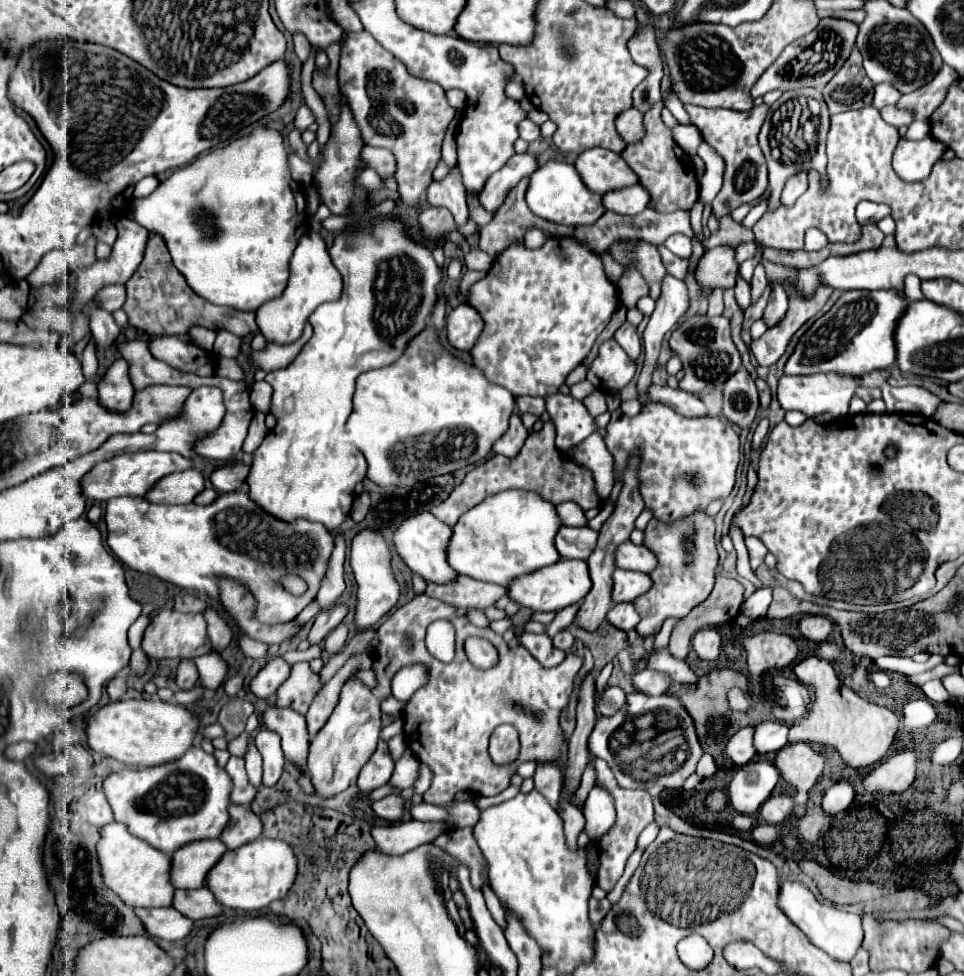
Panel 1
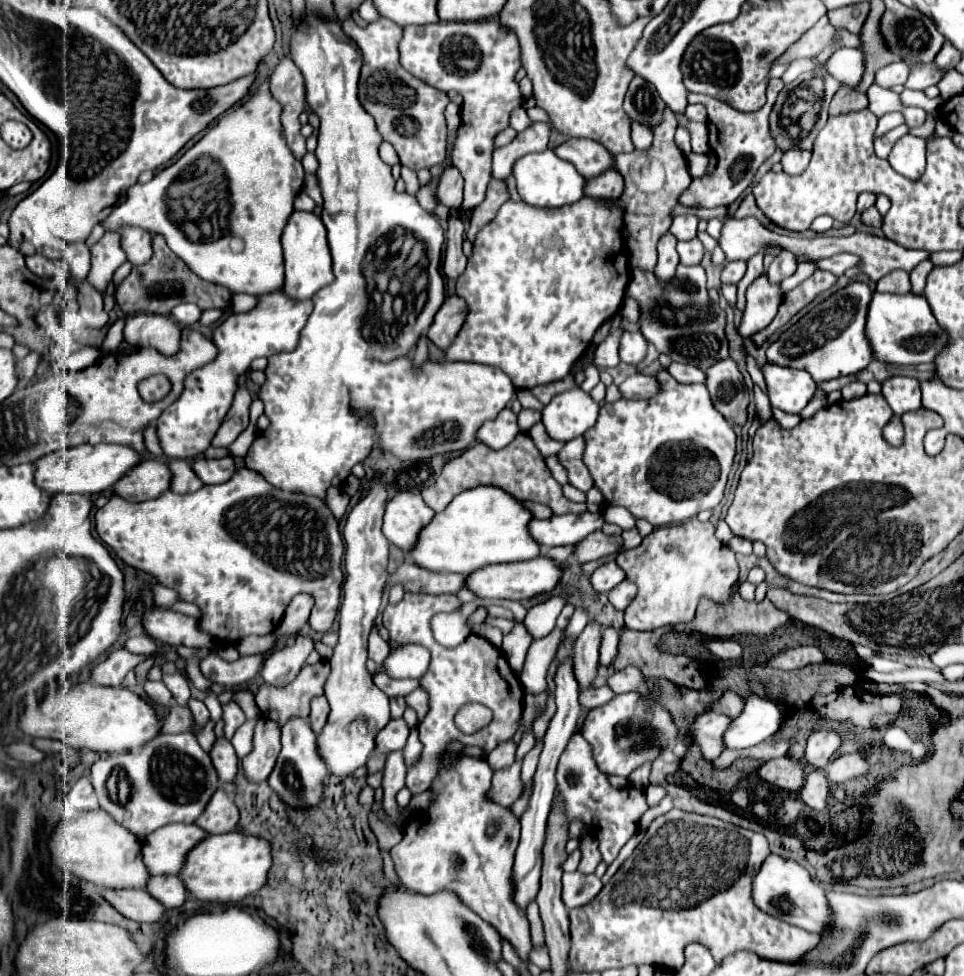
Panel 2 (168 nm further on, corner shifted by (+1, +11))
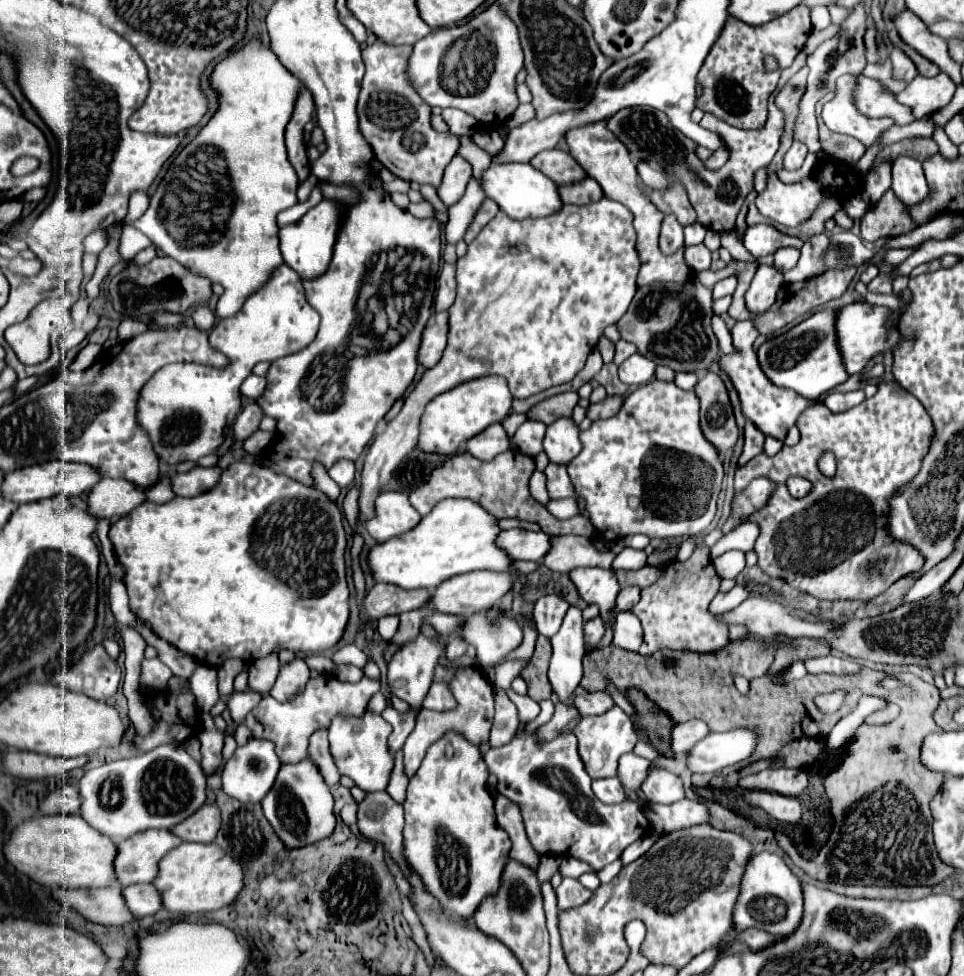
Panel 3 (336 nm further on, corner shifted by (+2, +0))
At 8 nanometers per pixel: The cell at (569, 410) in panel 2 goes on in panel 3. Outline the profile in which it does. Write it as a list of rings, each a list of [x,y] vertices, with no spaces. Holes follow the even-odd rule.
[[[558,418],[554,424],[550,424],[544,438],[544,452],[548,454],[550,462],[570,464],[570,460],[582,450],[578,434],[580,430],[570,418]]]

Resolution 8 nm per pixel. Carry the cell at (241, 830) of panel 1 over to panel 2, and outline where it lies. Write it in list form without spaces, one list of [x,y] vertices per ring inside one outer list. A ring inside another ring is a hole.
[[[217,789],[211,797],[205,813],[197,819],[197,825],[207,833],[231,833],[237,827],[239,813],[237,805],[223,789]]]

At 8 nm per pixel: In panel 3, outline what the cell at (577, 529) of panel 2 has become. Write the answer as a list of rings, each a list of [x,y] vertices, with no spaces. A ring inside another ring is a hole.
[[[522,528],[502,530],[500,548],[512,556],[512,560],[534,560],[540,562],[550,548],[550,536],[544,532],[528,532]]]

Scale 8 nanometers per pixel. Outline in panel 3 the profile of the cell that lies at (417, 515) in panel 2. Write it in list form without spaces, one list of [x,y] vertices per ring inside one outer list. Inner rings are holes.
[[[388,490],[376,496],[374,518],[364,522],[364,526],[374,540],[384,542],[412,530],[420,518],[422,516],[408,502],[408,494]]]

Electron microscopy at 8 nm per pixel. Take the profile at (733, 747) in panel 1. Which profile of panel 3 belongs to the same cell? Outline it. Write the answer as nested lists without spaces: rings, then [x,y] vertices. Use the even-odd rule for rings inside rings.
[[[690,720],[674,724],[672,728],[672,752],[688,754],[688,750],[708,734],[708,726],[702,720]]]

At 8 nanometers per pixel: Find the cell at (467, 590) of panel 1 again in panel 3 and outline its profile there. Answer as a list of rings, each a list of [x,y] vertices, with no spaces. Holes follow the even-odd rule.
[[[374,584],[364,600],[364,608],[370,620],[378,620],[390,614],[402,614],[426,606],[430,600],[428,590],[404,590],[394,584]]]

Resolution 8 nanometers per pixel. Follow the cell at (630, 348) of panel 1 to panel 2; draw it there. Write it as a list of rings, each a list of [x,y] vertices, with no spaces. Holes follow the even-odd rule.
[[[623,331],[621,343],[619,343],[619,355],[621,355],[623,363],[637,365],[645,357],[645,351],[647,351],[647,341],[639,331],[635,331],[635,333]]]

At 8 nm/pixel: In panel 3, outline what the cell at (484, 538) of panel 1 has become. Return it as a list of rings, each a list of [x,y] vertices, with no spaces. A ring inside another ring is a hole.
[[[448,498],[448,500],[442,500],[440,504],[436,504],[436,508],[432,508],[432,512],[428,512],[428,516],[424,516],[420,520],[418,528],[412,528],[412,532],[408,532],[404,536],[396,536],[384,544],[372,546],[372,550],[366,556],[366,562],[368,562],[370,574],[376,582],[396,584],[406,590],[412,590],[412,588],[434,590],[440,582],[444,582],[456,574],[464,574],[464,572],[472,572],[472,570],[506,572],[510,568],[512,558],[496,546],[498,534],[500,534],[498,520],[492,514],[488,514],[482,506],[478,506],[472,500]]]

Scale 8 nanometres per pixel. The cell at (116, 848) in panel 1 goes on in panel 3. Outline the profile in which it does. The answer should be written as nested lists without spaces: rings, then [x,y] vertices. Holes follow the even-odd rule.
[[[78,814],[32,816],[32,820],[26,820],[24,824],[20,824],[20,828],[16,828],[16,832],[12,832],[12,836],[8,836],[8,844],[4,846],[4,856],[8,856],[8,862],[18,872],[26,874],[34,882],[48,886],[48,888],[56,888],[56,886],[100,888],[100,886],[116,884],[114,872],[112,872],[114,854],[116,854],[116,846],[112,844],[112,840],[108,836],[96,832],[92,826],[88,826],[86,820],[82,820],[82,816],[78,816]]]

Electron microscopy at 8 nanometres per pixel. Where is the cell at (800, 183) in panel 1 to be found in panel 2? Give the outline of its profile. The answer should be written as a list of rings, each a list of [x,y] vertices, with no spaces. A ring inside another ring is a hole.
[[[787,151],[781,159],[781,167],[791,177],[801,175],[809,165],[809,157],[811,157],[809,151]]]

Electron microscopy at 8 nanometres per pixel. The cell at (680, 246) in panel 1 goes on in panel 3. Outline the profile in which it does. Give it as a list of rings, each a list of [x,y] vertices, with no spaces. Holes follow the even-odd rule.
[[[698,222],[686,226],[686,228],[684,228],[684,240],[686,240],[686,246],[700,244],[700,242],[704,240],[704,234],[706,234],[706,230],[704,230],[704,226],[698,224]]]

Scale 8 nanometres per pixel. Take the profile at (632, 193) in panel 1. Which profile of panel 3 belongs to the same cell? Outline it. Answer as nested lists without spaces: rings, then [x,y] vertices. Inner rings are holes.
[[[584,178],[576,184],[568,184],[560,188],[560,200],[562,204],[590,204],[600,200],[604,194],[600,190],[600,186],[596,184],[596,180]]]

